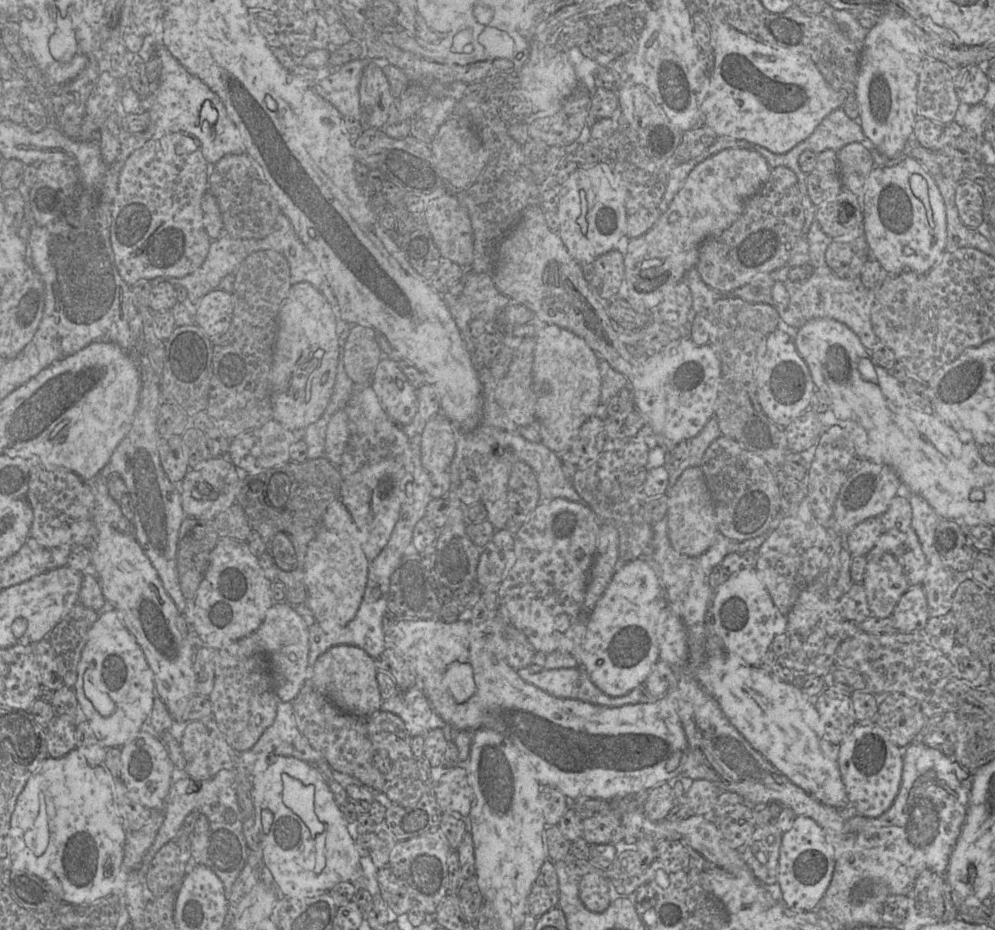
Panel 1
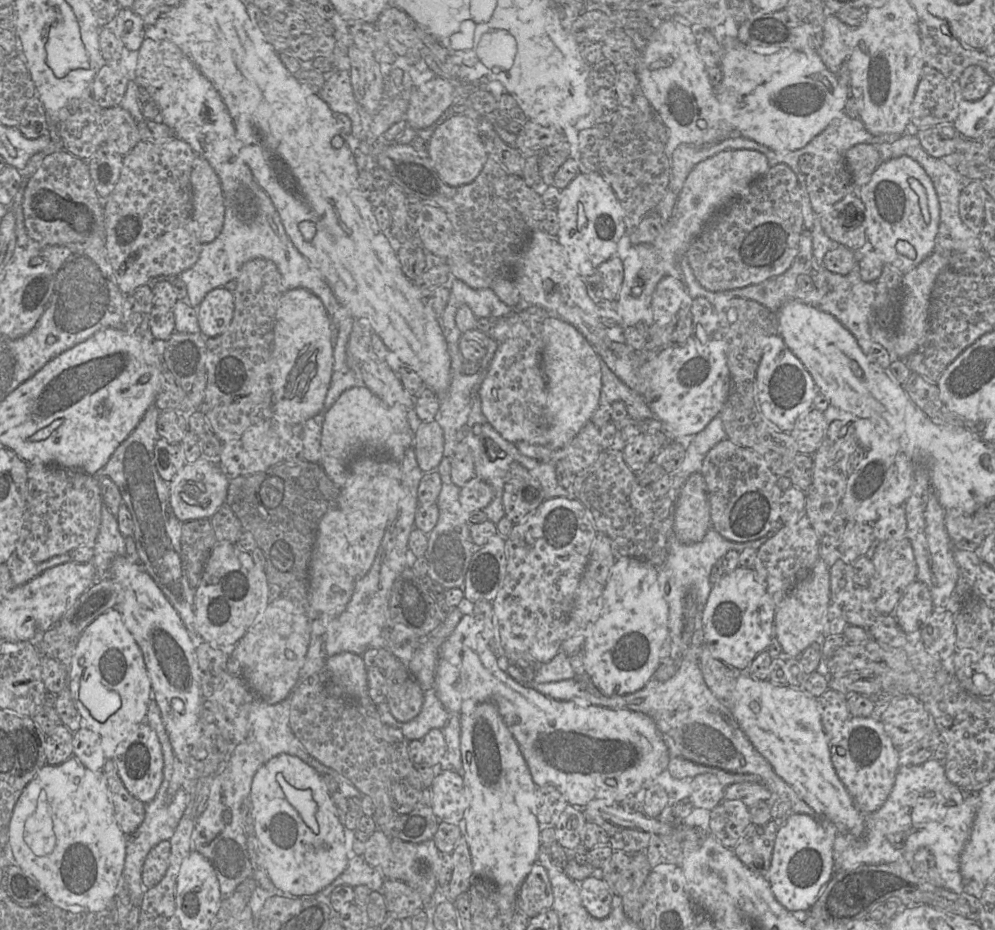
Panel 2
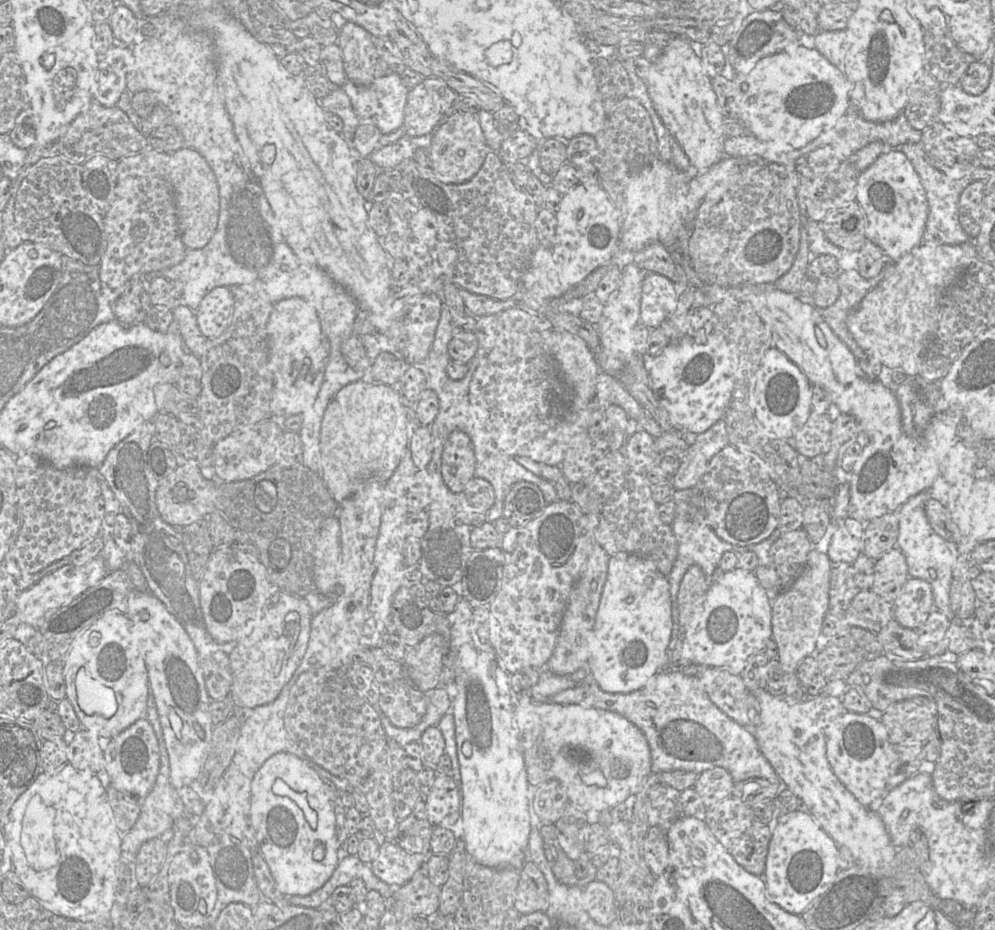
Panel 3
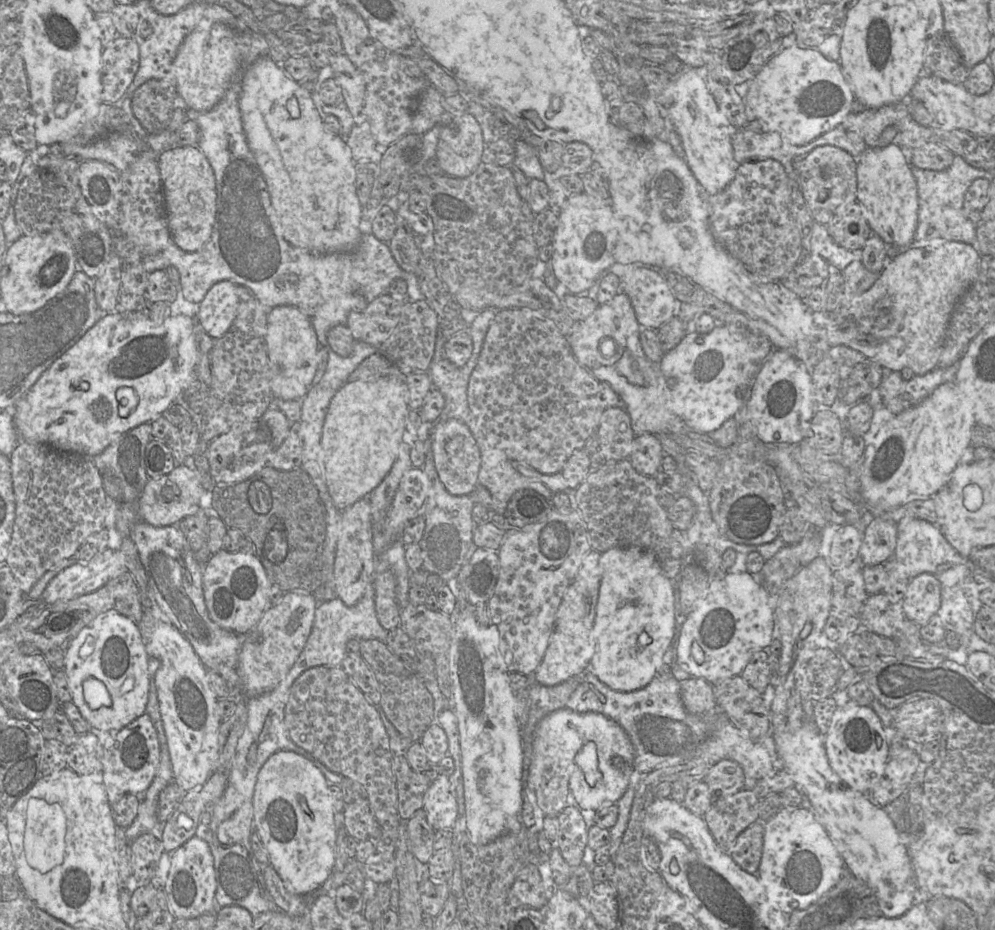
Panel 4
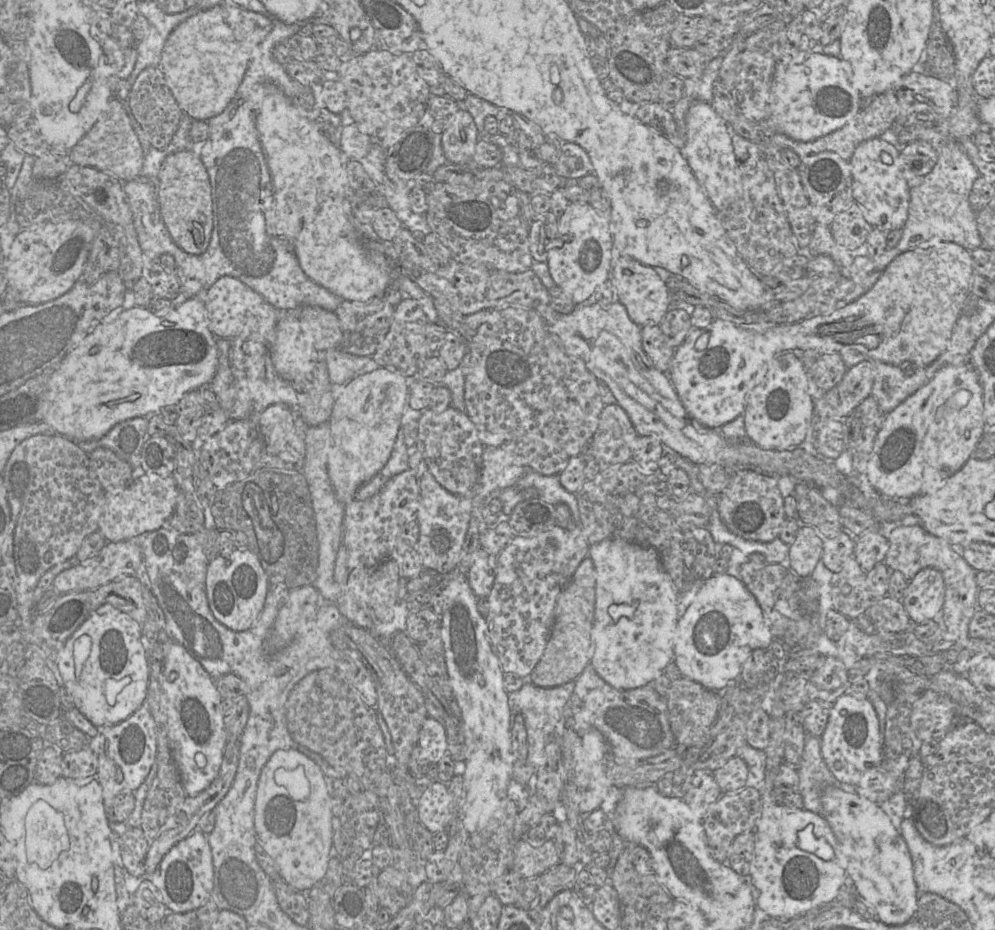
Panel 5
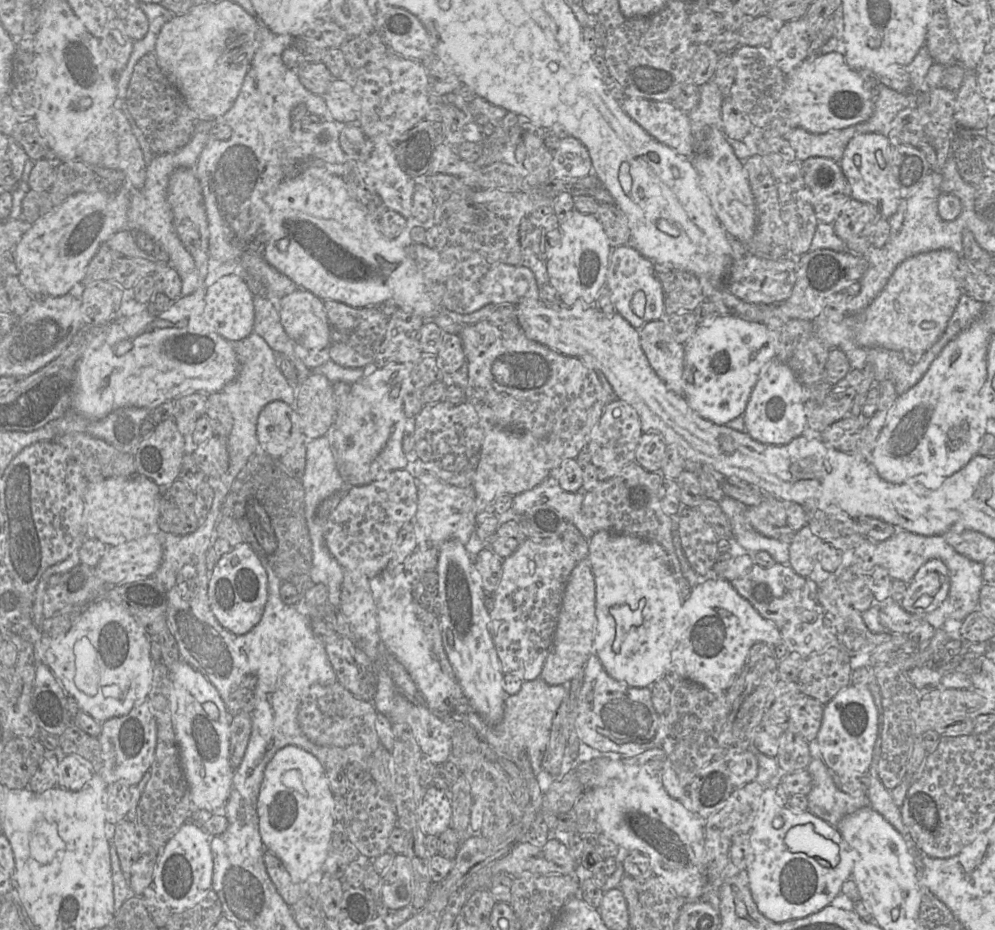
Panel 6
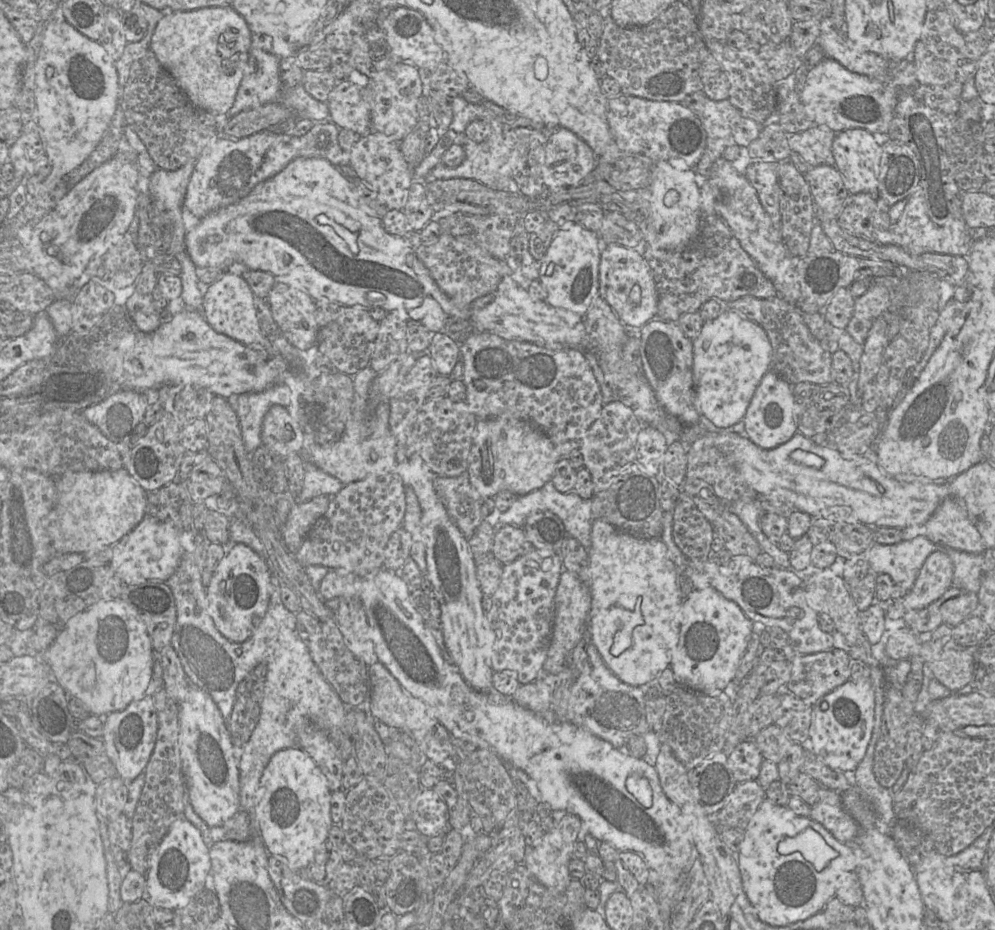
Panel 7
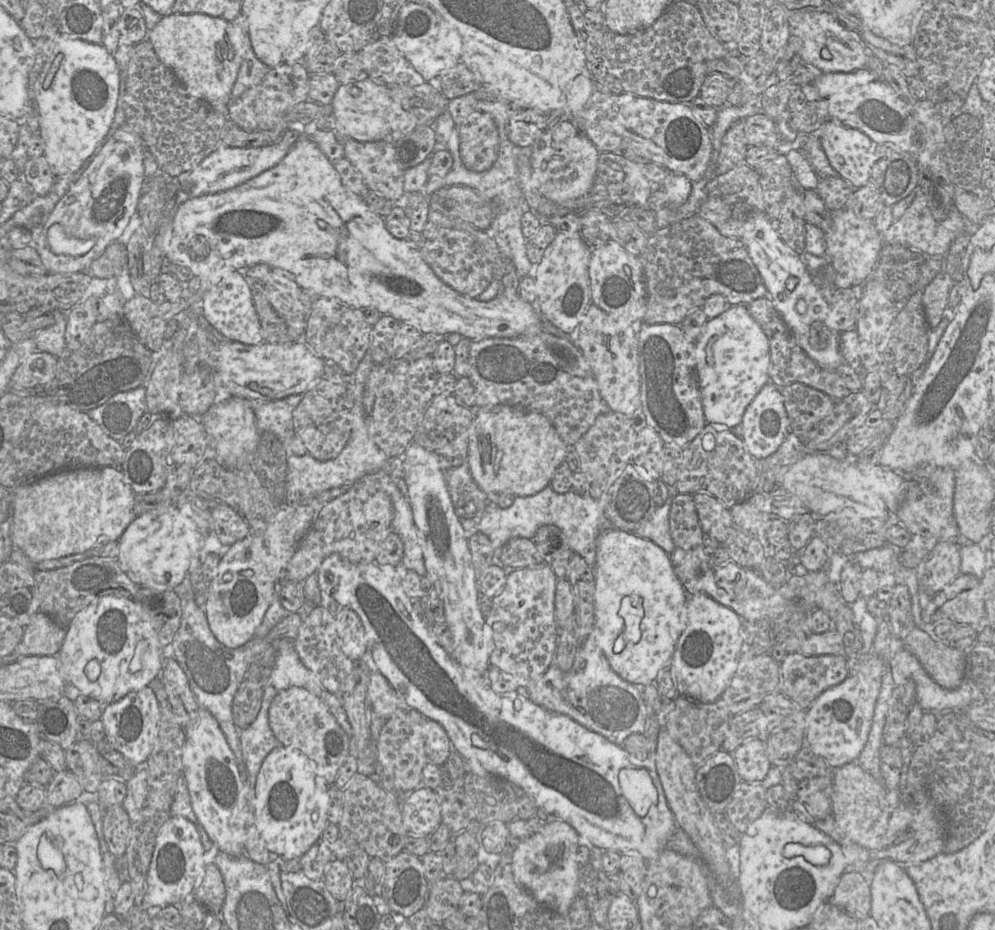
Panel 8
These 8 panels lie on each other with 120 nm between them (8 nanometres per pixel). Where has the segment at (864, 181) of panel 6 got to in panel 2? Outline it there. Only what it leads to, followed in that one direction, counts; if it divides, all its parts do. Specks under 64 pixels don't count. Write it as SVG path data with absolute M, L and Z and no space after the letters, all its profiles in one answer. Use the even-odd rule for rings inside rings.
M909 156L881 161L870 180L857 189L867 215L867 248L876 251L884 264L904 274L938 249L936 238L940 222L940 205L934 184L923 167Z

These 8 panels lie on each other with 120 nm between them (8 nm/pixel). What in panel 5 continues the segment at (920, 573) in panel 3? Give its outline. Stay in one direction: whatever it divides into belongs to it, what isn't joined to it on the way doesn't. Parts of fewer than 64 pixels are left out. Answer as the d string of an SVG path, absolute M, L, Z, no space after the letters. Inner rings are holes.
M920 523L896 524L886 532L889 548L884 563L893 571L900 571L910 581L923 568L931 567L939 570L945 584L945 597L942 617L945 630L953 640L952 648L967 648L970 638L969 623L978 609L979 587L976 583L976 570L962 557L960 550L944 539L928 533Z

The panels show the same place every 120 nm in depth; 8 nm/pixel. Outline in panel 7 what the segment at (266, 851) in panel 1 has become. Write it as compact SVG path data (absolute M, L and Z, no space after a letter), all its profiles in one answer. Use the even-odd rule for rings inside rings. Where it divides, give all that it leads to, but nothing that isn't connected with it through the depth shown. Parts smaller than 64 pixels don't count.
M296 746L275 752L260 778L253 807L257 832L269 855L281 857L294 872L310 865L318 848L327 841L329 830L333 824L331 794L332 791L326 777L303 749Z

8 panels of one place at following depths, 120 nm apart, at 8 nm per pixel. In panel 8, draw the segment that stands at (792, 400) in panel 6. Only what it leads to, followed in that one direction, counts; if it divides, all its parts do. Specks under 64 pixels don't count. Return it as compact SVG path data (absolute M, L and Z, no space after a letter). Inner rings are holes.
M772 382L765 384L760 392L747 406L742 422L742 439L749 453L758 461L774 454L785 441L790 432L790 421L780 389Z

